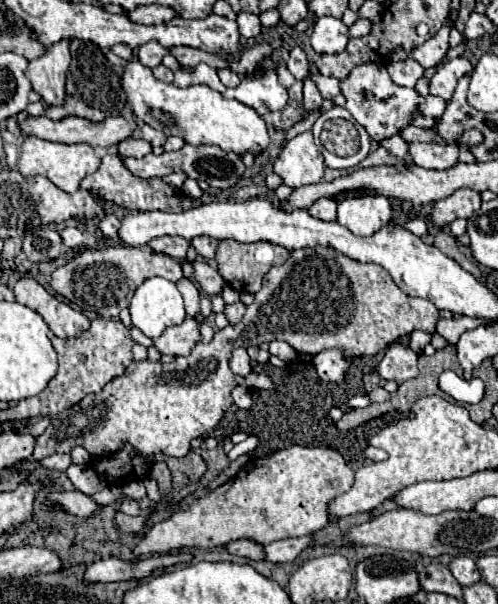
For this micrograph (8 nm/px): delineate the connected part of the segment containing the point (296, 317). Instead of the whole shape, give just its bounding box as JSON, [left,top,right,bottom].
[27,248,441,462]

